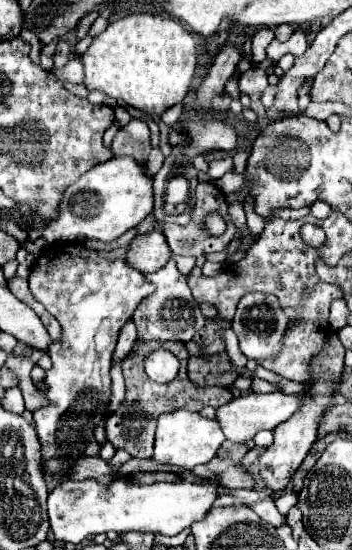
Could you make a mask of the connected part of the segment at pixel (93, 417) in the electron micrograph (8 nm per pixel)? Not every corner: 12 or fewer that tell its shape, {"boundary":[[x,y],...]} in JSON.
{"boundary":[[55,244],[29,288],[61,340],[33,412],[45,474],[105,420],[121,328],[153,294],[129,248]]}

